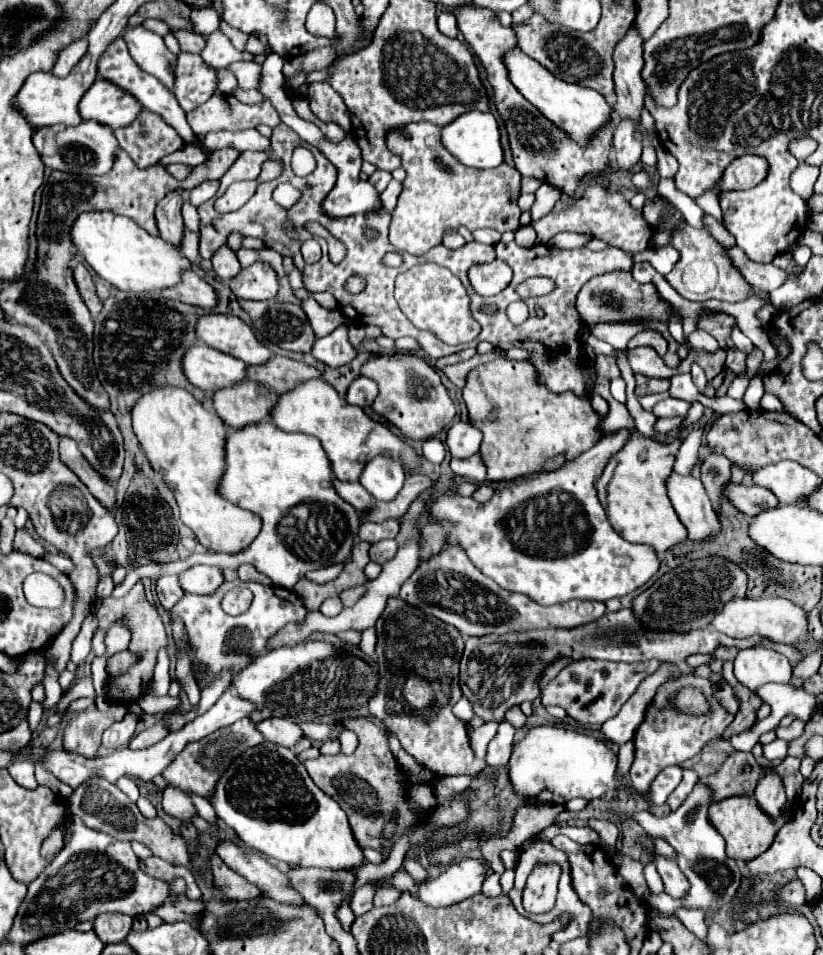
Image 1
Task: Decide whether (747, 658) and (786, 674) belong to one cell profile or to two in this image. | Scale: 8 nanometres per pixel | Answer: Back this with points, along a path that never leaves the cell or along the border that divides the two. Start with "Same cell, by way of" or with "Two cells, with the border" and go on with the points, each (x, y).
Same cell, by way of (764, 662)

